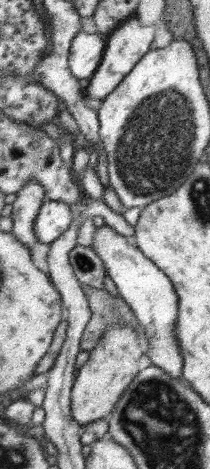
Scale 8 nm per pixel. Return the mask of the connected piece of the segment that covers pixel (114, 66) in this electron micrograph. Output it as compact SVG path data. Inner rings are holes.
M130 17L128 21L124 22L124 25L109 35L102 63L91 77L85 90L85 95L92 99L106 99L122 83L142 57L152 49L154 35L156 35L154 25L142 25L137 17Z

